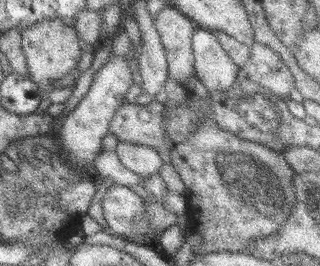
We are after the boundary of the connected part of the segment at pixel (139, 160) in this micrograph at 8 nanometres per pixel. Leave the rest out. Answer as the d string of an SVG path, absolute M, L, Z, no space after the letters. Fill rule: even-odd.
M120 141L115 152L119 161L130 171L138 173L143 178L159 174L164 161L153 147Z

